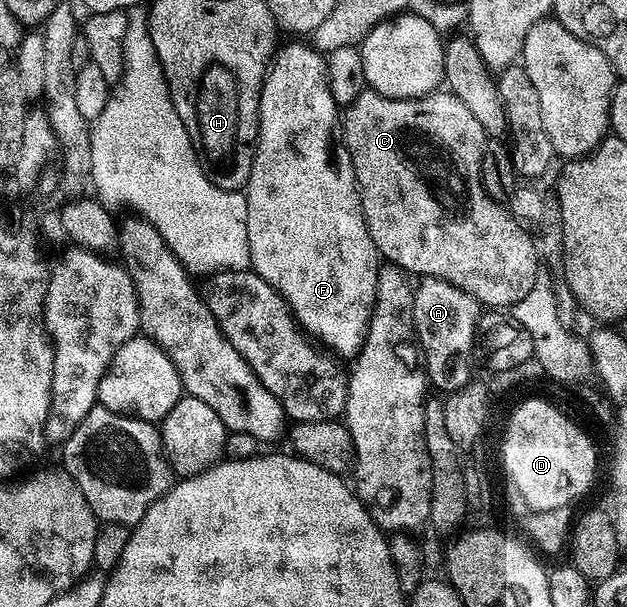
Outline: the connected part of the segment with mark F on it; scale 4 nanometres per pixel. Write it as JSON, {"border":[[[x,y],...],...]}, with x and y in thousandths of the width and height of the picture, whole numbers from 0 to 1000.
{"border":[[[488,71],[488,74],[453,74],[450,72],[440,82],[424,119],[423,135],[416,138],[416,161],[410,185],[410,237],[404,249],[404,273],[400,275],[397,300],[388,313],[394,328],[397,435],[405,450],[411,450],[426,466],[432,466],[432,473],[448,484],[448,491],[461,501],[461,512],[466,516],[469,529],[480,537],[494,557],[504,558],[520,577],[530,578],[539,590],[557,588],[555,591],[563,591],[568,590],[579,572],[598,506],[604,418],[592,387],[585,381],[585,367],[576,346],[576,321],[569,316],[569,290],[563,280],[560,255],[549,236],[537,236],[537,241],[531,245],[531,217],[536,221],[541,213],[541,176],[528,157],[525,135],[518,130],[520,96],[493,71]]]}

